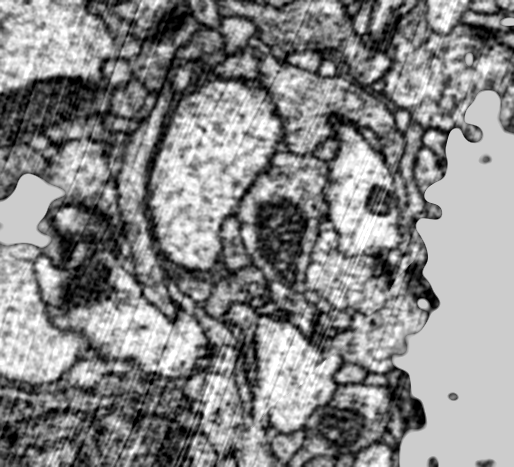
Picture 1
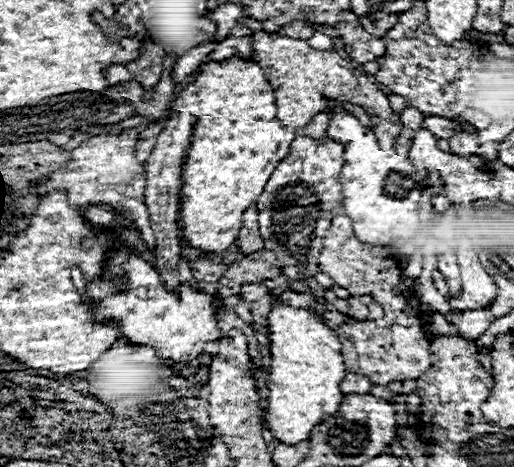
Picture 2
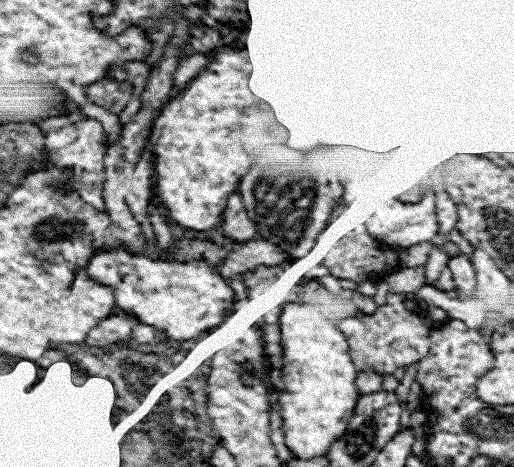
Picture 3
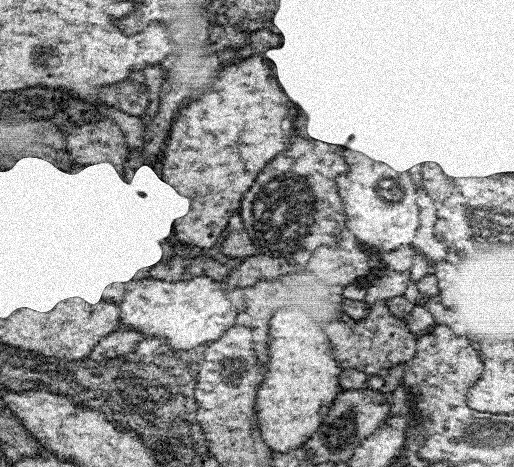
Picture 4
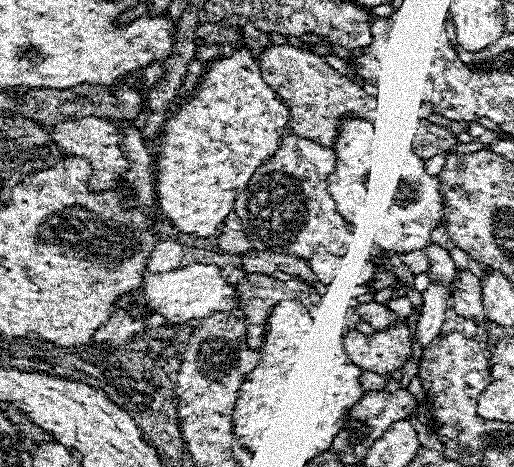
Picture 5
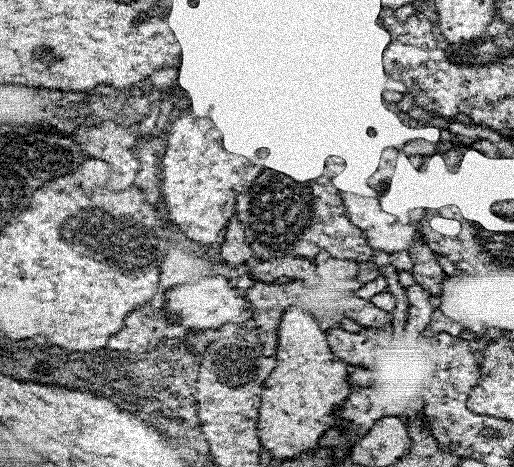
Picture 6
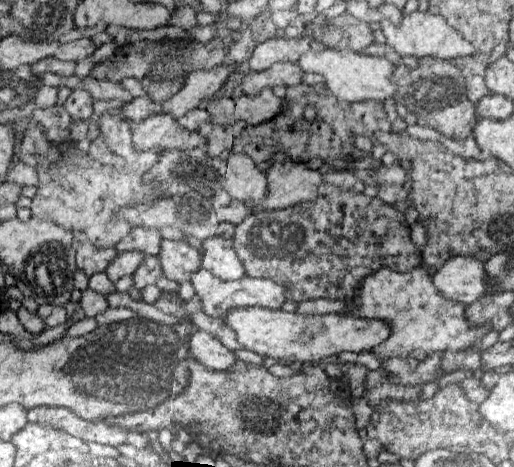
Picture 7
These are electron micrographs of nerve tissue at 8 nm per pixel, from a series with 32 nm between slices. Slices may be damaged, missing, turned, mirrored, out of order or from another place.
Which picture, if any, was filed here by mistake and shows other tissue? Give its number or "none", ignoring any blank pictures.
7

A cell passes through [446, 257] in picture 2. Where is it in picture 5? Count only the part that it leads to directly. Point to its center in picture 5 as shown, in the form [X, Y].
[467, 291]

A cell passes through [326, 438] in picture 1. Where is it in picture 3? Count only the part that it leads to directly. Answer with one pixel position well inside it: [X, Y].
[375, 422]

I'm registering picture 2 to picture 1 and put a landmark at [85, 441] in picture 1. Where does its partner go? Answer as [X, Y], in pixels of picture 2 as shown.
[99, 424]

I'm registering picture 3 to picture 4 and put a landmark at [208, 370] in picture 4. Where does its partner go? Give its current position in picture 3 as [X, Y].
[220, 366]

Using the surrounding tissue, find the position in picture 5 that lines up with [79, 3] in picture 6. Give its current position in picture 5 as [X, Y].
[64, 2]

